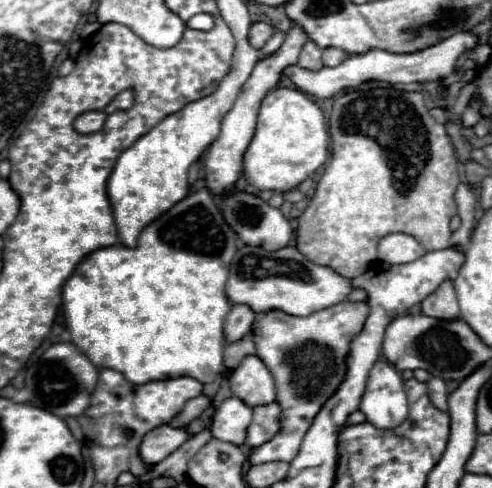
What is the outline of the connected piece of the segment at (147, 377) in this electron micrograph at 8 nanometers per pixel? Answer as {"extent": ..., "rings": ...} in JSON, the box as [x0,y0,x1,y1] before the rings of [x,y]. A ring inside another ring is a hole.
{"extent":[63,189,237,385],"rings":[[[199,189],[181,199],[139,235],[135,249],[113,245],[91,253],[79,263],[63,285],[63,311],[73,345],[89,355],[99,369],[115,369],[135,385],[161,379],[193,377],[213,383],[223,369],[223,323],[231,311],[225,295],[229,265],[237,253],[237,235],[227,227],[209,189]]]}

